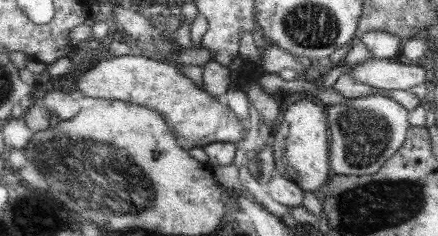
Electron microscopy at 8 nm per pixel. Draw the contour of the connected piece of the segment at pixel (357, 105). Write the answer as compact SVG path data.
M383 90L367 95L347 98L329 106L329 165L337 175L370 176L375 174L403 145L405 131L409 129L407 111L393 99L385 97Z

